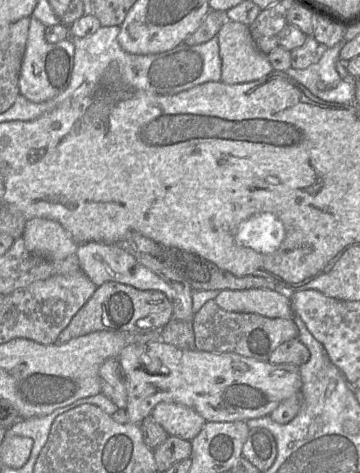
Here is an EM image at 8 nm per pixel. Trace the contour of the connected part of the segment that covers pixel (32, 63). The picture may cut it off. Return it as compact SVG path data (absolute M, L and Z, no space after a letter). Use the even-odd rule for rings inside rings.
M30 17L28 38L22 58L19 91L28 100L42 103L63 92L70 84L75 47L72 38L57 43L48 43L45 39L45 26L36 18Z

